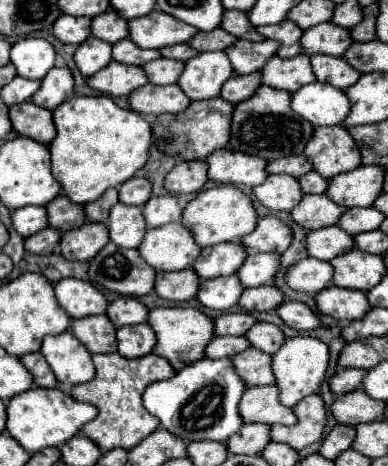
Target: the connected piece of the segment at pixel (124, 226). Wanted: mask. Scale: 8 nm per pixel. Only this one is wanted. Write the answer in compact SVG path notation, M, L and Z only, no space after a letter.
M118 202L110 212L110 240L120 248L138 248L148 226L140 206L128 206Z

